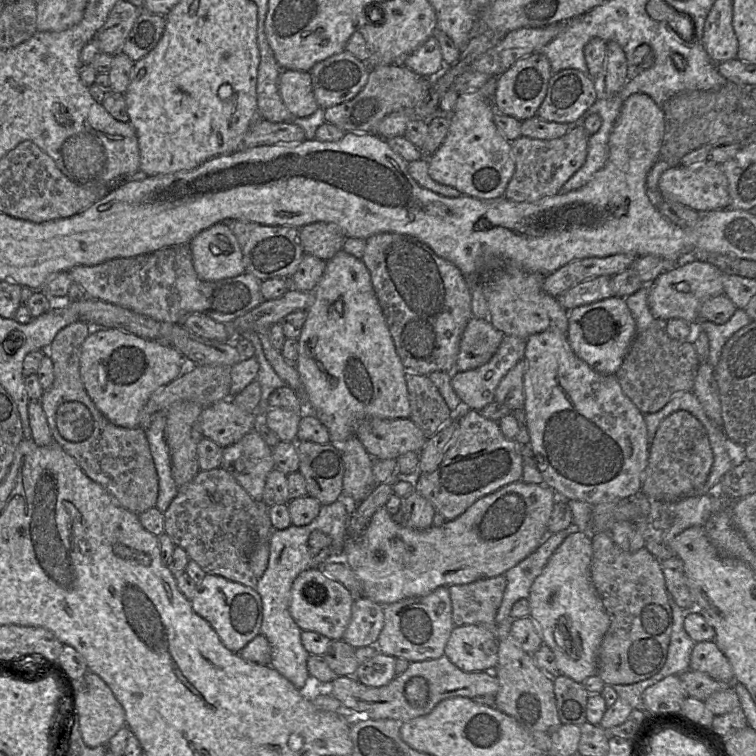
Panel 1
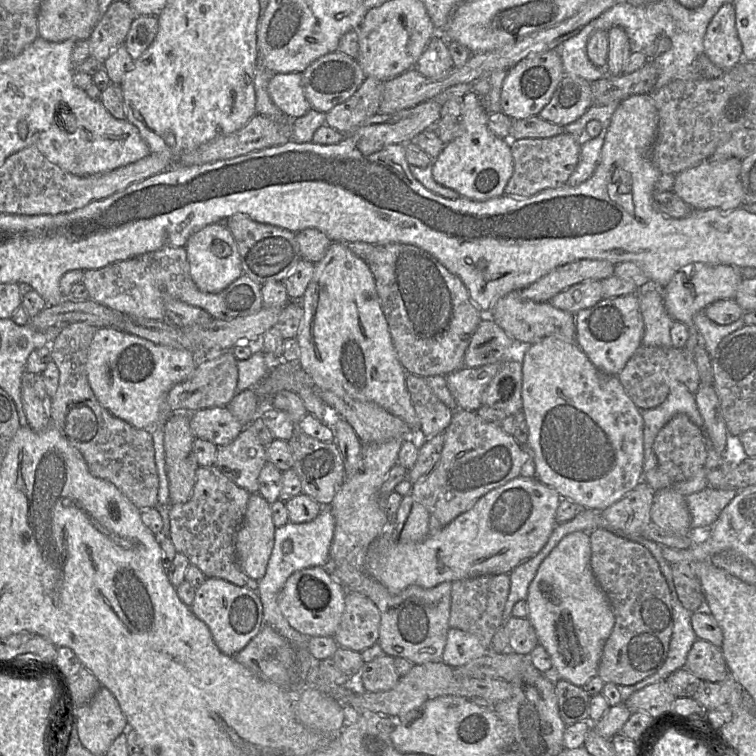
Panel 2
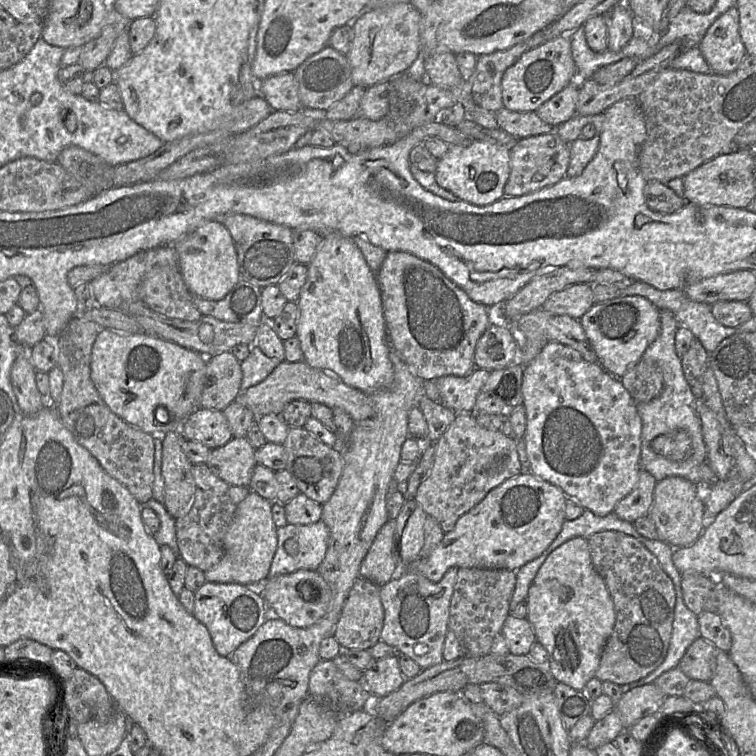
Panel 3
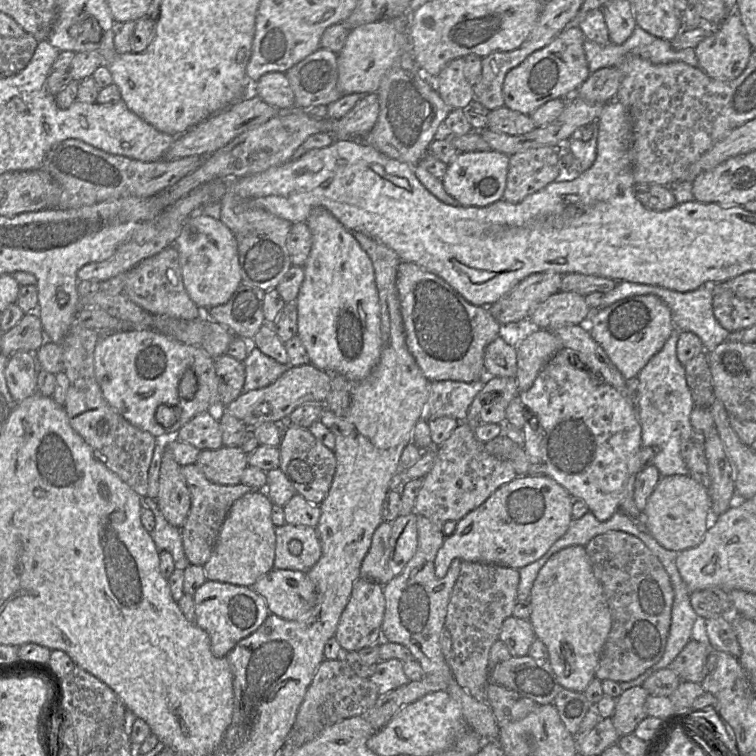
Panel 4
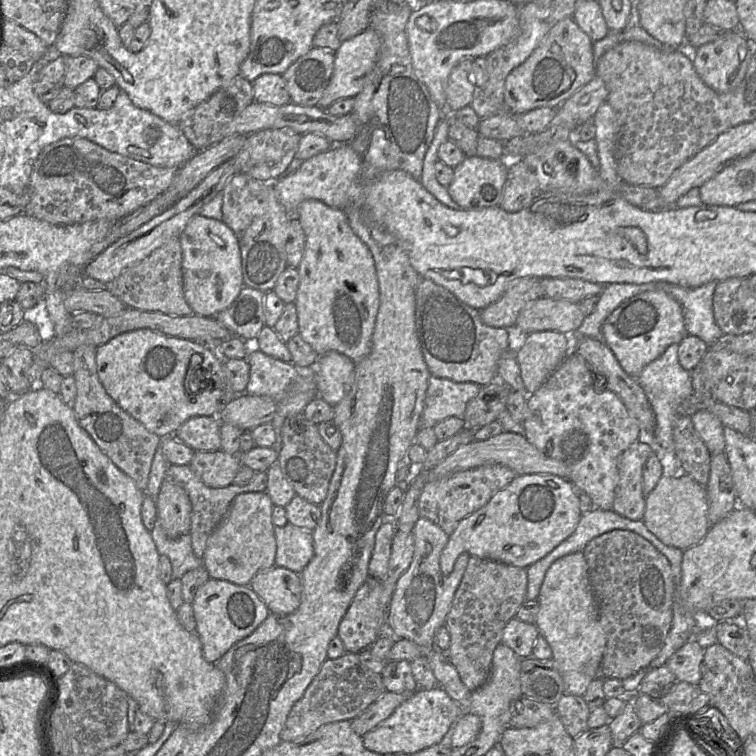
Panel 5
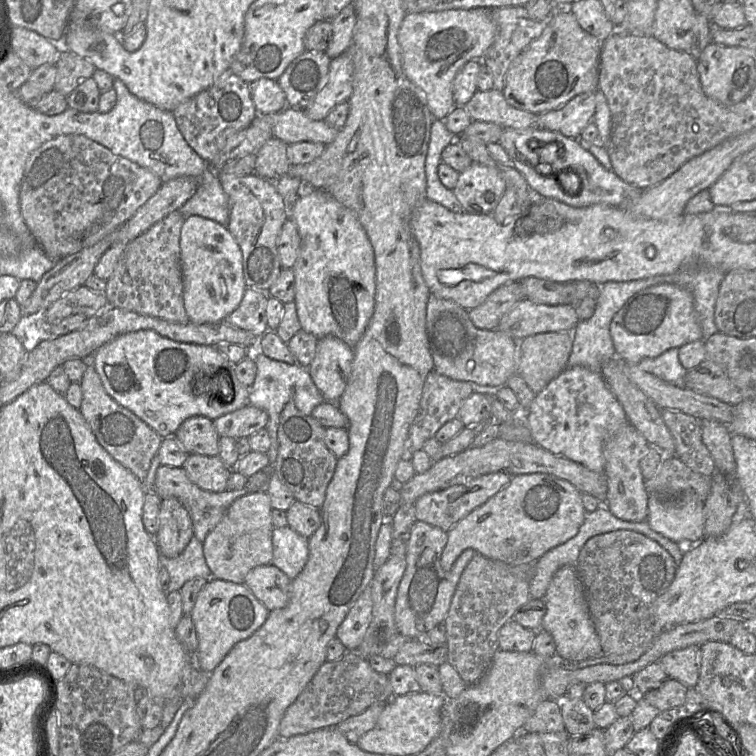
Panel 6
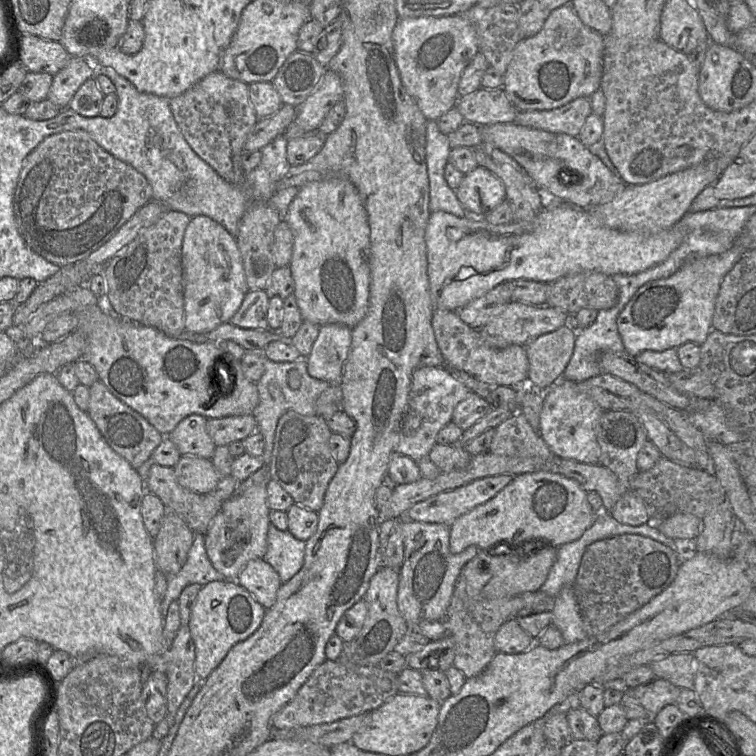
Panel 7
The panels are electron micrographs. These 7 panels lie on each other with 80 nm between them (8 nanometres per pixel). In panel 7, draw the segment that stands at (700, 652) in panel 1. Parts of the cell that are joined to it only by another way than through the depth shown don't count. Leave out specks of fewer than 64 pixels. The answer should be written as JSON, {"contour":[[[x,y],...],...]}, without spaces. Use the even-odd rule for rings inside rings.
{"contour":[[[677,653],[649,664],[656,678],[669,681],[679,688],[693,689],[696,660],[693,653]]]}

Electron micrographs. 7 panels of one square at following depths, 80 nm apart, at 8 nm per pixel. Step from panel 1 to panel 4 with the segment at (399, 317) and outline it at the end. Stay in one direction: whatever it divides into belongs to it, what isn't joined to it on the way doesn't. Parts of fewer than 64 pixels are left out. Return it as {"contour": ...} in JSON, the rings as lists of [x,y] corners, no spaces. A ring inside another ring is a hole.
{"contour":[[[412,262],[399,263],[396,289],[406,346],[429,381],[471,382],[486,376],[485,349],[499,336],[501,325],[487,307],[471,304],[441,277]]]}

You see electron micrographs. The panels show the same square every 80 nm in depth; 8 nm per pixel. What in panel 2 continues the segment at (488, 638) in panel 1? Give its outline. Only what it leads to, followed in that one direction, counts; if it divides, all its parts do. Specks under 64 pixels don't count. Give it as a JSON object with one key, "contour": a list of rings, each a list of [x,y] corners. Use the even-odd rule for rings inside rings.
{"contour":[[[450,628],[442,654],[442,661],[452,668],[484,656],[490,652],[474,634],[457,628]]]}

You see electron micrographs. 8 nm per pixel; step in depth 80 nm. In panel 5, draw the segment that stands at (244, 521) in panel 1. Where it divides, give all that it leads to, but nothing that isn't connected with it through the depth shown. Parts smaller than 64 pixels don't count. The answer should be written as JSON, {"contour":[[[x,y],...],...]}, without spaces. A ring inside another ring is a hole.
{"contour":[[[168,465],[165,477],[168,477],[173,482],[180,485],[187,493],[191,506],[191,524],[189,530],[189,536],[191,538],[191,546],[194,555],[202,559],[206,543],[225,516],[232,500],[239,494],[247,492],[264,492],[267,487],[267,471],[256,472],[251,481],[244,486],[237,486],[230,484],[223,488],[209,488],[203,484],[203,482],[194,474],[189,465]]]}

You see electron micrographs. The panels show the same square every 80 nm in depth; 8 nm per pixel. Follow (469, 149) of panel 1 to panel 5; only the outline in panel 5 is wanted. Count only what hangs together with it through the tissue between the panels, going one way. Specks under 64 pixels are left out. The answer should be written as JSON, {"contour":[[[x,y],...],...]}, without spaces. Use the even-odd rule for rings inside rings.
{"contour":[[[466,156],[453,168],[453,178],[447,186],[449,195],[464,210],[499,205],[511,161]]]}

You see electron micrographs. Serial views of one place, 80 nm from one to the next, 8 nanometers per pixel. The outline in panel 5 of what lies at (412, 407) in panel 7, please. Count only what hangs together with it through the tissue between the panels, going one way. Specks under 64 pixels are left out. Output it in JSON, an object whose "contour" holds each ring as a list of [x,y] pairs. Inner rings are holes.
{"contour":[[[430,375],[418,430],[433,428],[449,417],[463,417],[468,402],[482,386],[471,382],[455,382]]]}

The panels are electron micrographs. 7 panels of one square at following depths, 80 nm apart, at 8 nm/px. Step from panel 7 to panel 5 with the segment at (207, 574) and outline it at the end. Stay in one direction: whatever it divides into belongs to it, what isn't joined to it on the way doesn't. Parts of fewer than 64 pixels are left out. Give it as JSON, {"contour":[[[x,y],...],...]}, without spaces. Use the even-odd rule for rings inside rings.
{"contour":[[[158,518],[150,534],[159,555],[166,556],[170,560],[172,579],[181,579],[186,572],[203,565],[203,560],[197,558],[192,551],[189,534],[182,535],[176,539],[169,539],[164,534]]]}

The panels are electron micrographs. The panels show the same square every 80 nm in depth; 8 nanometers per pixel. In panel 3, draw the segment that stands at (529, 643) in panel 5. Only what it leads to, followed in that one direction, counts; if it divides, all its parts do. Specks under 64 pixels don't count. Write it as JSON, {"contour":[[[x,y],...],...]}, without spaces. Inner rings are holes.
{"contour":[[[512,614],[504,621],[501,633],[508,643],[508,650],[514,655],[527,655],[536,642],[532,625],[527,618],[517,618]]]}

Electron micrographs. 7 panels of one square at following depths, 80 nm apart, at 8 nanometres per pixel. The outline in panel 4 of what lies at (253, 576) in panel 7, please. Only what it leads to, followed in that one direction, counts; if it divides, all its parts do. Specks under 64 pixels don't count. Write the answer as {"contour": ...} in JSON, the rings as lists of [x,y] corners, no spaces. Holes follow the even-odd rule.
{"contour":[[[271,569],[253,585],[270,611],[283,619],[304,619],[316,600],[315,586],[307,573],[301,571]]]}

